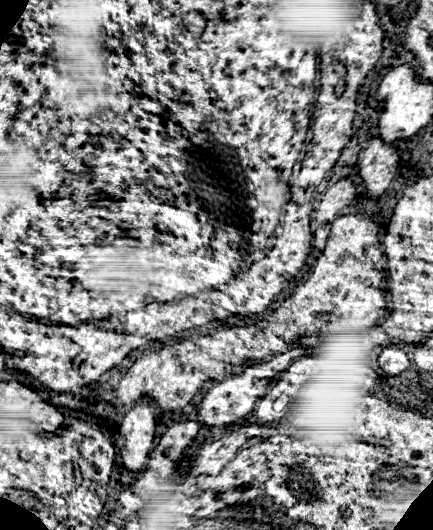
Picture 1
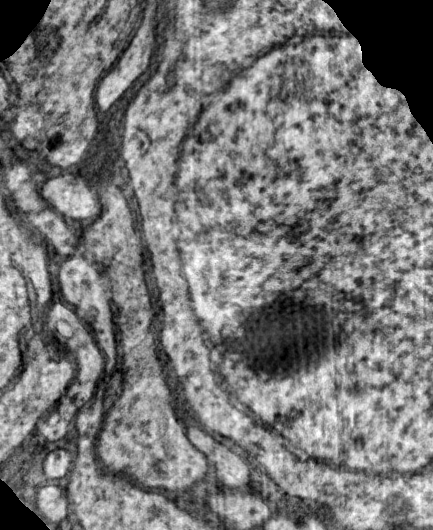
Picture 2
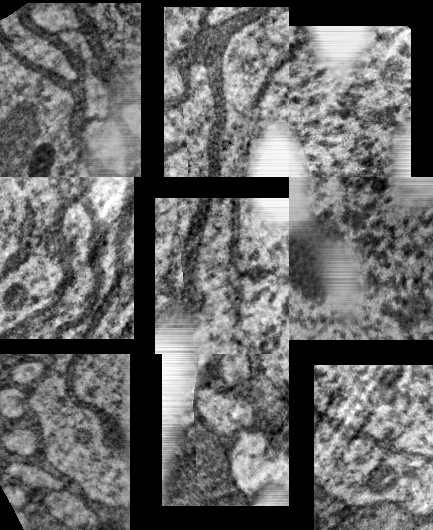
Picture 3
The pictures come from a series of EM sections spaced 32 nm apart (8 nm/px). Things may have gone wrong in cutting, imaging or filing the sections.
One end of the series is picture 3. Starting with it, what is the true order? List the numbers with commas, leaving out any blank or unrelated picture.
3, 1, 2

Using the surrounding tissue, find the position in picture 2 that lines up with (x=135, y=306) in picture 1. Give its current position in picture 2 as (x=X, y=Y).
(x=176, y=212)

